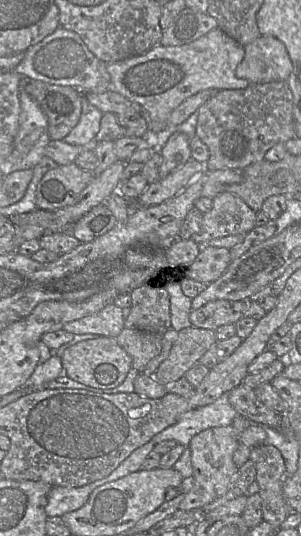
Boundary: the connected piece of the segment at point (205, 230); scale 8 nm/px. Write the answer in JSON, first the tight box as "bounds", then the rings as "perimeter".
{"bounds":[191,191,256,248],"perimeter":[[[224,191],[213,198],[212,209],[203,214],[200,228],[192,235],[191,239],[200,245],[201,248],[212,247],[206,245],[206,243],[212,239],[218,239],[237,234],[247,234],[256,226],[255,218],[256,212],[240,197]]]}

